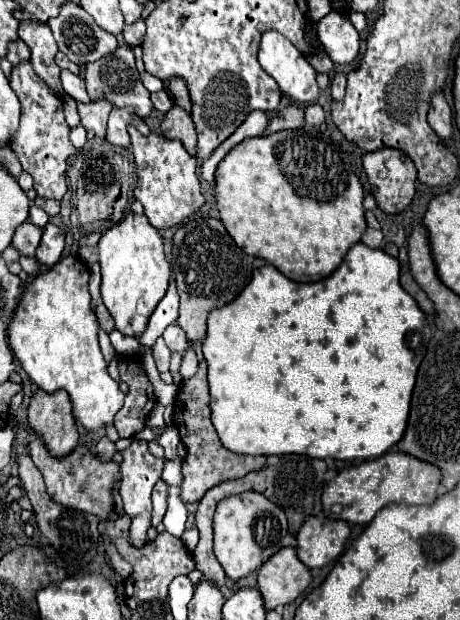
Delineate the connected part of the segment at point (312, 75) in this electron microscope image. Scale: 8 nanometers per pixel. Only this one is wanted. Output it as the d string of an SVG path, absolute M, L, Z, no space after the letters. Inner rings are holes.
M264 31L260 39L260 51L258 51L258 63L262 69L278 83L280 91L284 95L290 95L296 103L310 103L318 97L318 85L316 85L316 71L314 67L306 61L302 51L292 45L290 39L286 39L278 31Z

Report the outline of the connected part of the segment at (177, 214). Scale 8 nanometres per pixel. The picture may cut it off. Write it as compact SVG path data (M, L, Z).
M128 127L128 135L132 141L132 155L136 163L136 187L134 197L144 205L144 213L156 229L168 229L178 225L182 219L190 217L204 205L204 197L200 191L200 181L196 175L196 159L188 155L176 139L166 139L160 133L140 135L136 129Z

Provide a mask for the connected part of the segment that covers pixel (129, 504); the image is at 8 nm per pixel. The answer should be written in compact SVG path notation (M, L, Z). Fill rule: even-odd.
M134 441L130 443L128 449L122 451L124 461L120 463L120 497L124 503L124 513L130 515L132 519L132 527L130 527L130 541L136 547L142 547L146 543L146 531L150 527L150 513L152 513L152 489L156 485L156 481L160 479L160 473L164 469L164 461L156 459L150 451L148 451L148 443L146 441Z

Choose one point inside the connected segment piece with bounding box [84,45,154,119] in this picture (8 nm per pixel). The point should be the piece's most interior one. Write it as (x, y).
(115, 77)

